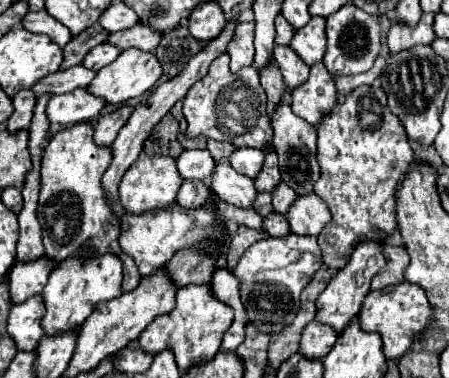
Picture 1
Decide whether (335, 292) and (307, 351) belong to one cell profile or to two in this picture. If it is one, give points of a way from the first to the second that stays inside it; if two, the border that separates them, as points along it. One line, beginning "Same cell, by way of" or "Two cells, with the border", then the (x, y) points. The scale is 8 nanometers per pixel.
Two cells, with the border (314, 321), (319, 322), (320, 324), (325, 324), (327, 327), (331, 328), (331, 331), (335, 332), (335, 335), (338, 335)

